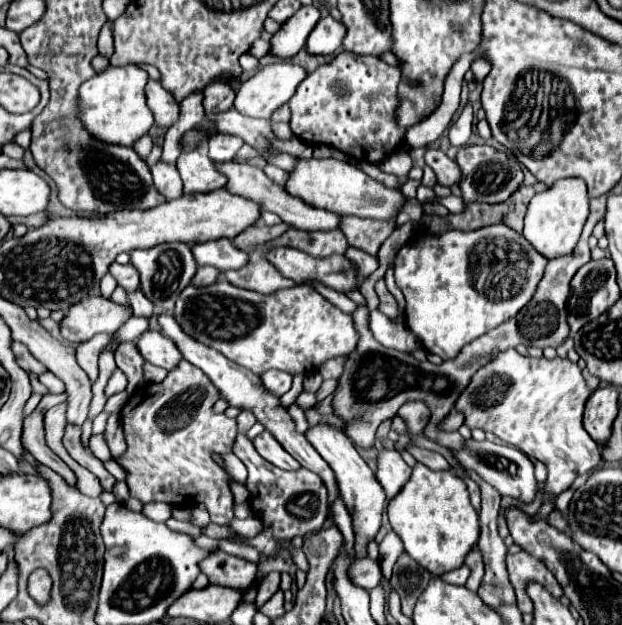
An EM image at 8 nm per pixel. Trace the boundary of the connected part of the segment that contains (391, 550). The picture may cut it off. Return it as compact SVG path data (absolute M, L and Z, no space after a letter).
M394 531L388 532L379 544L379 562L386 581L391 578L393 565L403 551L403 543Z

